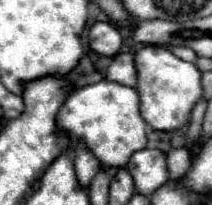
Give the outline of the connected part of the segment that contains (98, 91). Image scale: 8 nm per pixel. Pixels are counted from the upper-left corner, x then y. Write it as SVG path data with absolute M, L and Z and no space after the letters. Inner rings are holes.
M107 79L73 91L59 109L57 125L67 131L73 141L83 139L105 167L125 167L129 157L147 145L145 121L139 113L137 91Z

